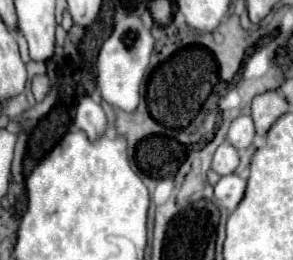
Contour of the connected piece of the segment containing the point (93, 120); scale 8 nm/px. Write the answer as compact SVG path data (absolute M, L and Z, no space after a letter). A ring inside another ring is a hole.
M82 97L76 109L74 123L88 135L88 139L98 139L106 131L104 109L92 97Z

